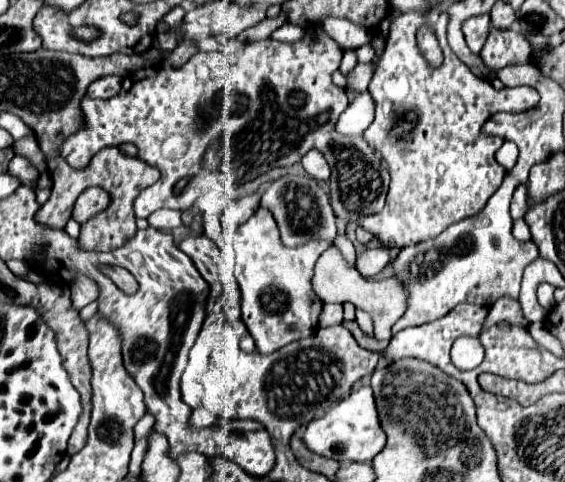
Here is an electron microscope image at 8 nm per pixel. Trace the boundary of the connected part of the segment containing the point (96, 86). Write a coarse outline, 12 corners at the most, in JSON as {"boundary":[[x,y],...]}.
{"boundary":[[103,76],[89,84],[89,98],[109,98],[121,90],[119,76]]}

